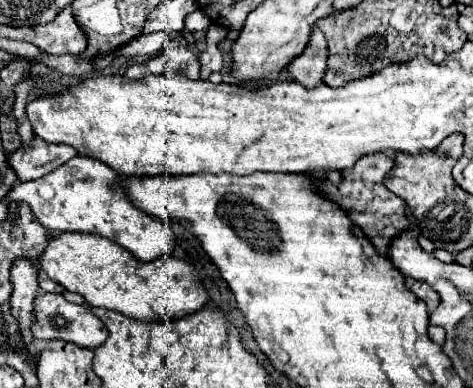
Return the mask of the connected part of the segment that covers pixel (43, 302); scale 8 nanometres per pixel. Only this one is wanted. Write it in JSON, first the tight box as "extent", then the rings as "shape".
{"extent":[32,294,108,348],"shape":[[[42,294],[36,298],[34,304],[34,316],[36,316],[36,324],[32,328],[34,336],[40,340],[64,340],[64,342],[72,342],[78,344],[82,348],[98,348],[100,344],[104,344],[108,330],[104,326],[104,322],[90,310],[90,306],[80,306],[80,304],[72,304],[68,302],[62,294]]]}

